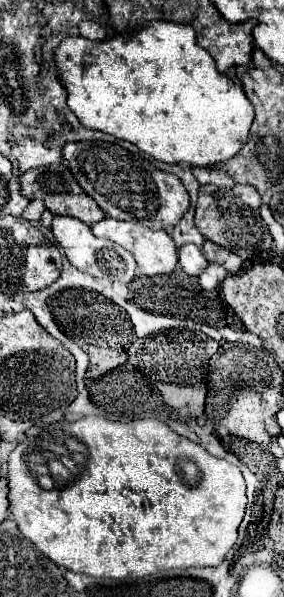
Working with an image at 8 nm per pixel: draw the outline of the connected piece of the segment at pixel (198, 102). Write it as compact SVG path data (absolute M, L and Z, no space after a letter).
M150 21L134 35L122 33L102 41L90 41L82 35L66 37L54 49L54 67L58 81L62 81L68 93L70 111L86 129L130 141L158 161L208 167L234 157L248 139L254 119L252 103L246 99L242 87L218 73L210 53L196 45L196 33L190 25Z

